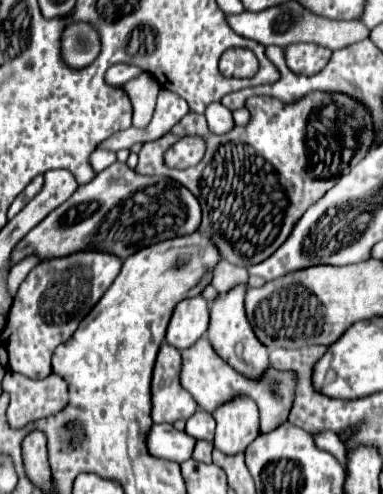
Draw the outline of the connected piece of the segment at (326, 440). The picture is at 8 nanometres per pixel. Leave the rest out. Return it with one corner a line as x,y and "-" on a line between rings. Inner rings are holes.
319,432
317,436
313,436
313,440
319,448
333,452
333,456
339,458
341,464
345,464
345,444
341,444
341,440
335,432

